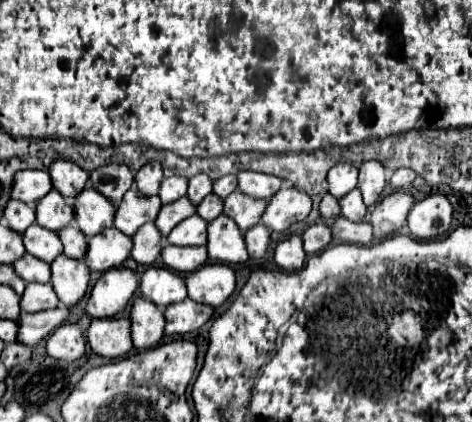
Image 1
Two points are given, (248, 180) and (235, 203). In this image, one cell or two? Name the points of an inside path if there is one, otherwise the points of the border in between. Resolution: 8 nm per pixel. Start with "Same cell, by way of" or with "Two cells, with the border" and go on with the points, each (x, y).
Two cells, with the border (238, 190), (240, 192), (245, 193), (245, 195), (248, 195), (249, 197), (256, 198), (256, 200), (267, 200), (268, 202)

